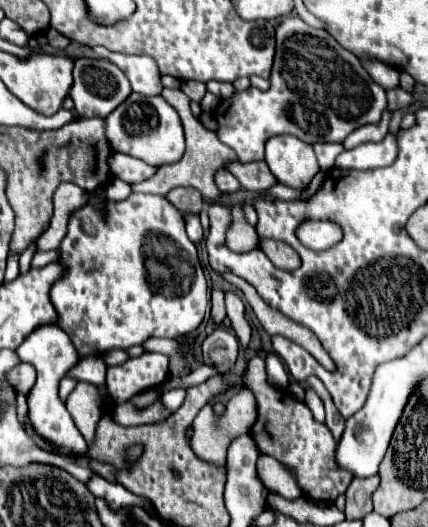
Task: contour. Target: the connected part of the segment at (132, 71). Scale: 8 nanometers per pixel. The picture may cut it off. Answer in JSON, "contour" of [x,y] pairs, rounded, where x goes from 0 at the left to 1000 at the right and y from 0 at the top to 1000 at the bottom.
{"contour":[[[217,89],[217,101],[236,112],[269,120],[301,150],[306,169],[329,180],[376,180],[376,142],[367,120],[343,104],[287,104],[245,89]]]}

